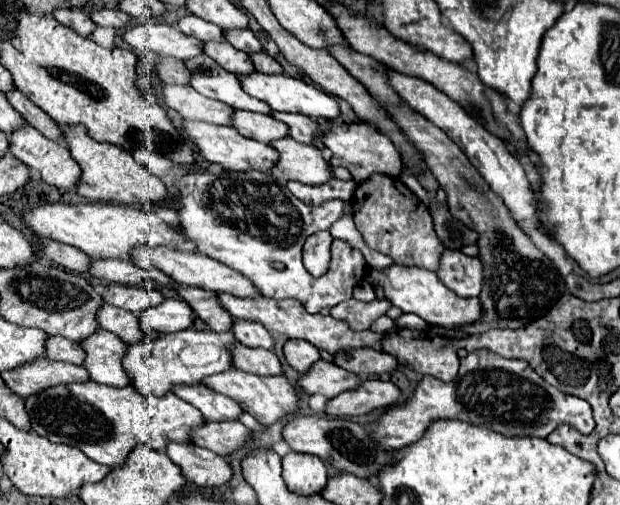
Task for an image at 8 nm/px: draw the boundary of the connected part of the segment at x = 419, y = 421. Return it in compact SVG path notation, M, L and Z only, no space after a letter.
M475 350L461 358L459 374L451 382L425 376L407 402L391 406L375 420L371 432L375 442L391 452L417 442L435 418L459 418L475 426L487 426L503 436L547 438L559 424L571 424L581 434L595 428L591 406L585 400L553 388L525 360L509 360L491 350Z

